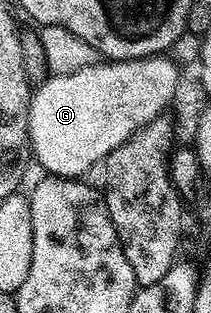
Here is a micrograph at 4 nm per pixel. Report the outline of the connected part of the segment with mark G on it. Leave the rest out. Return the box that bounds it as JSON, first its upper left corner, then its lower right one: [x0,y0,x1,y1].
[29,55,179,178]

